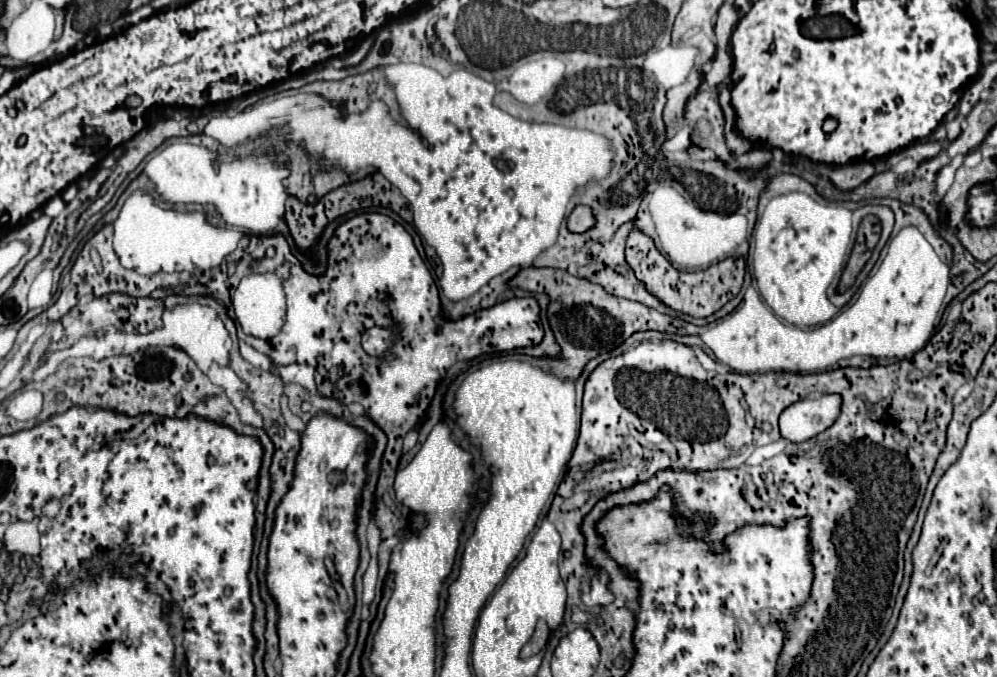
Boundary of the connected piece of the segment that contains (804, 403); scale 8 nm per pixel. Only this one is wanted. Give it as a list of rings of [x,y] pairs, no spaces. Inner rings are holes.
[[[827,393],[819,399],[803,399],[789,405],[779,417],[782,437],[801,443],[825,431],[841,413],[841,395]]]

